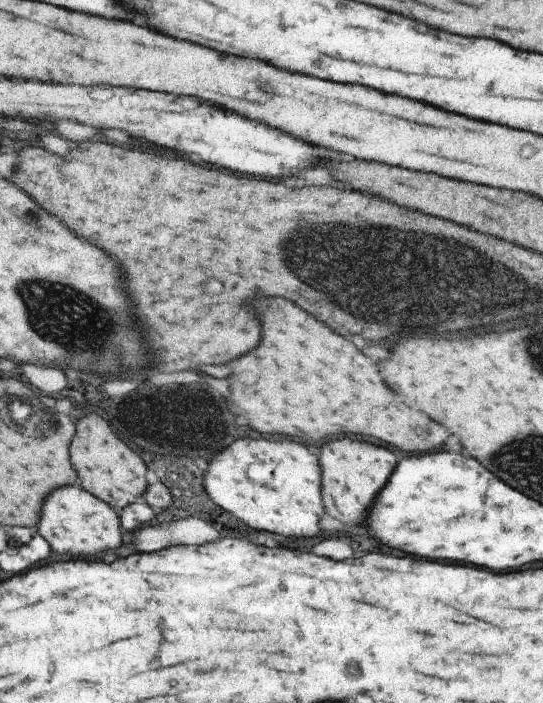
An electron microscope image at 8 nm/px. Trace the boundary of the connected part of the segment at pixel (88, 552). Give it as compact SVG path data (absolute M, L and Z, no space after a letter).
M79 486L57 488L45 498L35 531L53 552L69 558L91 558L105 550L121 546L121 529L117 512Z

